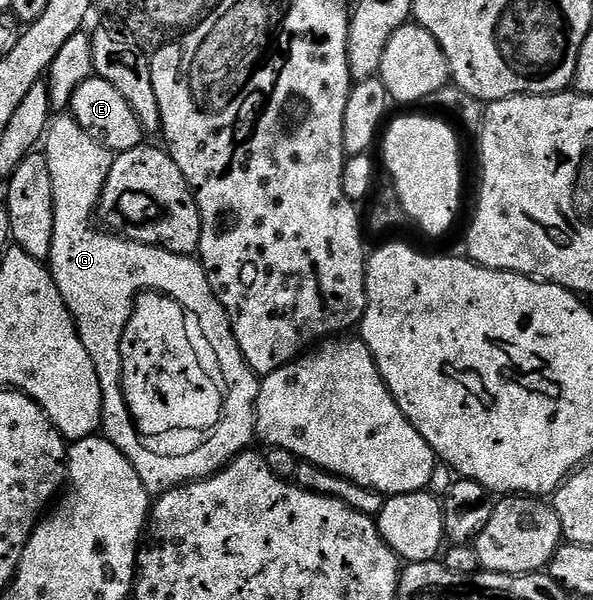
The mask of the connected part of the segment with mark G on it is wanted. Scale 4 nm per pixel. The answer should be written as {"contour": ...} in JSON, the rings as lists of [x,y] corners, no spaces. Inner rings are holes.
{"contour":[[[61,113],[48,123],[42,153],[46,156],[46,164],[50,164],[50,180],[56,186],[54,242],[50,248],[48,262],[54,284],[58,284],[58,292],[66,308],[72,313],[72,319],[76,321],[82,344],[86,344],[86,352],[90,352],[90,360],[94,360],[94,368],[102,384],[103,437],[111,440],[122,452],[122,456],[126,456],[130,464],[134,464],[134,472],[138,472],[142,484],[152,496],[164,494],[186,482],[217,474],[253,445],[256,438],[256,397],[261,379],[246,364],[238,348],[238,340],[234,340],[232,335],[228,314],[210,288],[204,265],[199,257],[190,254],[175,254],[160,246],[132,242],[115,232],[105,232],[103,229],[92,230],[92,218],[94,222],[114,155],[102,143],[94,140],[91,134],[85,132],[71,113]],[[144,284],[168,290],[200,316],[202,326],[208,328],[210,342],[220,354],[224,374],[230,386],[226,422],[208,432],[182,432],[184,438],[204,434],[204,446],[200,446],[200,450],[194,450],[192,454],[184,450],[186,458],[160,458],[146,452],[148,444],[144,442],[148,438],[142,438],[134,432],[118,392],[118,336],[122,334],[122,324],[130,310],[130,296]]]}

